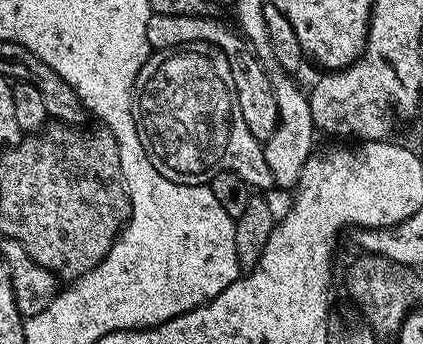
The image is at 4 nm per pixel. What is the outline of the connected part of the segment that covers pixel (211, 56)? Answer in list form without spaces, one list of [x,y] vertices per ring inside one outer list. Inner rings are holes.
[[[194,41],[175,49],[152,52],[135,77],[133,112],[141,147],[145,147],[145,155],[165,179],[186,185],[205,185],[219,173],[236,173],[252,190],[267,191],[263,189],[274,186],[274,177],[265,163],[263,145],[249,131],[245,115],[241,115],[227,56],[217,47]]]

